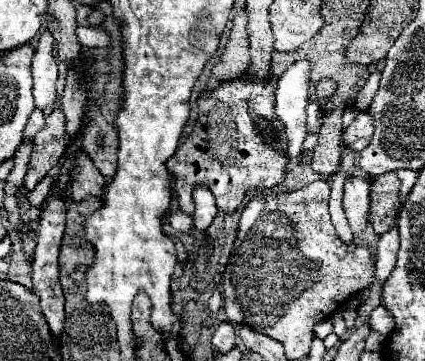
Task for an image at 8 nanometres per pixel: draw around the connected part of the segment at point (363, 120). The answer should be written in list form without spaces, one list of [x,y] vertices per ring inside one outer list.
[[[360,112],[356,116],[356,120],[348,128],[344,128],[342,146],[348,144],[356,152],[360,152],[362,148],[366,148],[370,144],[372,134],[374,134],[374,116],[370,112]]]

